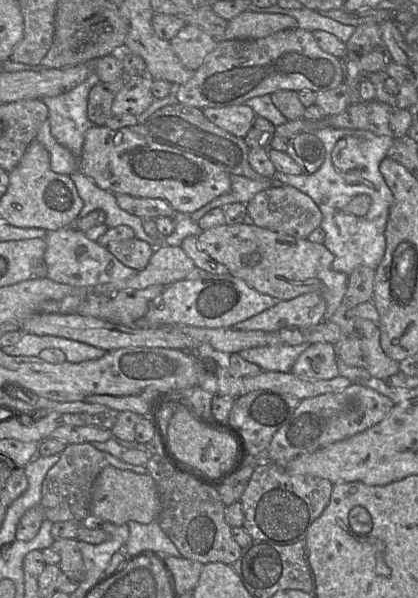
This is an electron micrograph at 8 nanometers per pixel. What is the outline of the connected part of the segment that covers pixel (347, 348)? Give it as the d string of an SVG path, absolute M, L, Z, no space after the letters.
M341 308L341 311L336 310L328 321L337 324L342 331L342 338L334 344L334 347L337 358L345 364L364 368L371 376L382 380L387 380L390 376L400 371L399 362L390 358L381 347L381 332L378 323L357 316L348 318L343 308Z

